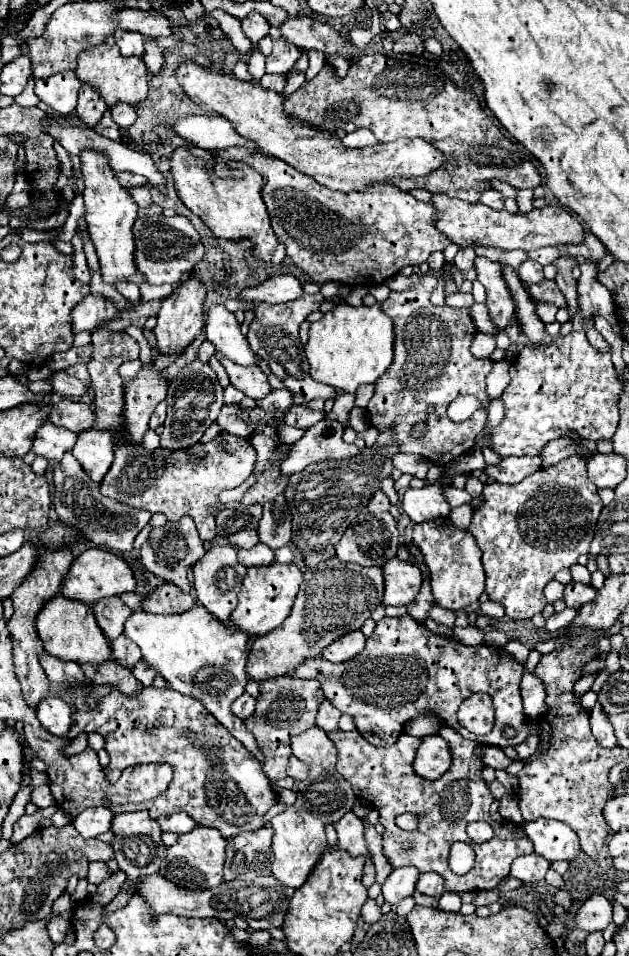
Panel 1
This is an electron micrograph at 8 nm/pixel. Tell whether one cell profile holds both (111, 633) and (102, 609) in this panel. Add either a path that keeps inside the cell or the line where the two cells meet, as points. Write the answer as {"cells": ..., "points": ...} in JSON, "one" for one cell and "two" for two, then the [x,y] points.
{"cells":"one","points":[[104,622]]}

